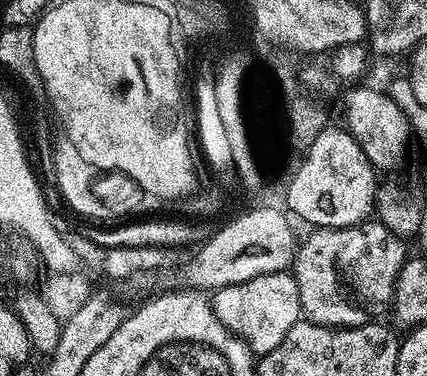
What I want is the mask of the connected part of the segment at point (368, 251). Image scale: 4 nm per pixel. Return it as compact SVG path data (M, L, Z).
M368 220L357 226L325 226L310 232L312 234L304 242L302 239L298 243L293 263L302 317L306 321L316 322L318 326L332 328L364 326L366 322L378 319L378 314L387 305L392 305L397 278L409 258L408 243L389 232L389 228L385 228L378 220Z

